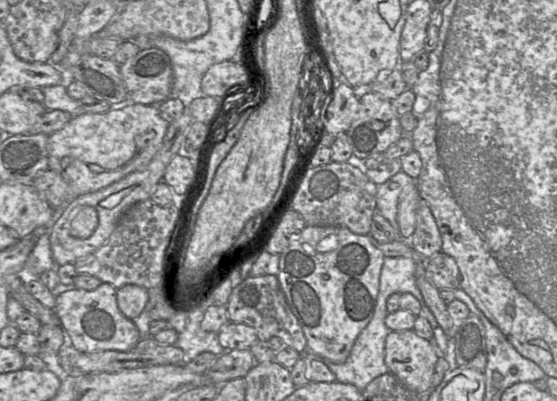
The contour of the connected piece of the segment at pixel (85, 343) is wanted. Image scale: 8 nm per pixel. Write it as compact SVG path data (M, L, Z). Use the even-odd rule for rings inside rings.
M109 283L92 291L75 288L56 296L54 311L61 327L70 337L73 347L84 353L99 351L129 351L140 341L134 322L126 318L118 308L117 289Z

